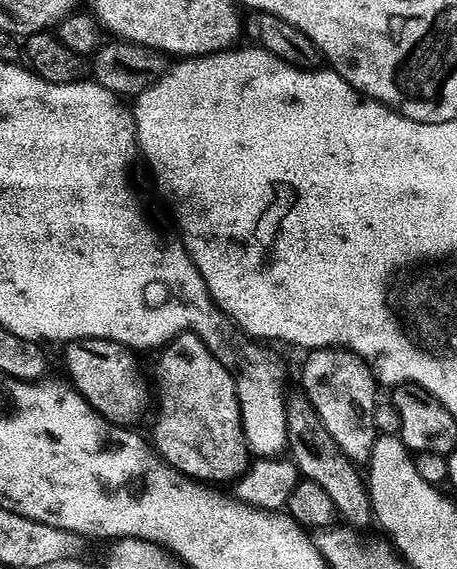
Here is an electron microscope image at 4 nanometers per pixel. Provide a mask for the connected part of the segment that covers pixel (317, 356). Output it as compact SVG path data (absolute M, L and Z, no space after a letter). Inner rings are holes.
M342 346L313 349L307 353L307 356L308 358L302 362L300 374L308 374L308 370L326 370L326 382L332 382L330 380L330 372L332 372L330 360L334 362L334 382L342 382L342 392L330 392L330 408L315 406L315 410L339 448L355 463L365 463L378 435L378 430L375 430L373 426L376 396L380 394L380 388L370 380L362 382L358 374L346 374L346 370L369 374L373 369L372 366L362 355ZM346 360L348 360L348 368L346 368Z

